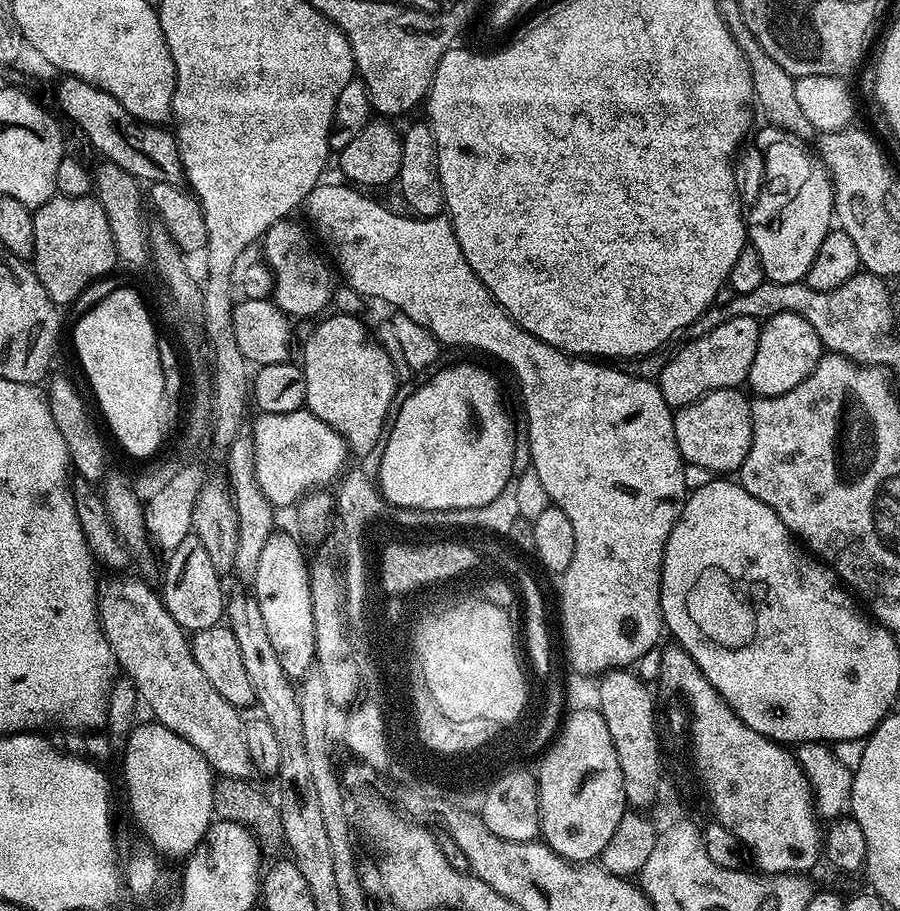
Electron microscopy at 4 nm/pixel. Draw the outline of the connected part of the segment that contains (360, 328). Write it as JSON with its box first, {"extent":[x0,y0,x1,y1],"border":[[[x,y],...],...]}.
{"extent":[302,314,398,457],"border":[[[332,314],[329,320],[323,320],[319,321],[321,324],[309,334],[308,341],[304,344],[304,360],[302,359],[302,367],[306,374],[304,403],[307,411],[322,418],[326,426],[330,426],[346,441],[353,457],[368,456],[381,447],[386,436],[386,425],[389,423],[390,413],[397,399],[398,381],[394,374],[394,366],[370,328],[368,332],[367,326],[362,322],[363,319]]]}

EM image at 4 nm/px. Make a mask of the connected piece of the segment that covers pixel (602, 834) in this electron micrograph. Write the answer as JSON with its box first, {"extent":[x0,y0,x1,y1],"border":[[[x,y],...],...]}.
{"extent":[535,707,630,862],"border":[[[595,707],[569,711],[555,739],[539,757],[540,772],[535,773],[540,807],[540,836],[554,854],[573,862],[595,861],[606,850],[606,842],[618,830],[630,801],[622,786],[622,766],[618,766],[618,754],[614,754],[614,742],[606,726],[606,718]]]}

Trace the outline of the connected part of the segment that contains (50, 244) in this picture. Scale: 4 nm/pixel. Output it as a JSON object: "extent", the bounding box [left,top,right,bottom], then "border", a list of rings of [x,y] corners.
{"extent":[32,194,117,306],"border":[[[57,194],[35,209],[32,221],[35,244],[32,269],[58,306],[76,299],[90,282],[117,265],[110,226],[104,208],[95,197],[70,198]]]}

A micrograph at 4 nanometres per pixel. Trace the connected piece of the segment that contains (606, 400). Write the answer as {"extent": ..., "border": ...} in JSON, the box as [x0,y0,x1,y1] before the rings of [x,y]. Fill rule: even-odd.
{"extent":[302,182,690,674],"border":[[[321,182],[317,184],[314,190],[310,190],[310,194],[304,200],[302,208],[303,211],[308,211],[308,216],[312,219],[311,227],[314,229],[316,227],[315,235],[322,239],[328,240],[328,244],[332,247],[332,252],[336,255],[335,267],[338,269],[340,267],[340,272],[345,276],[347,287],[353,288],[356,292],[363,294],[365,297],[371,298],[371,296],[377,296],[384,304],[389,304],[392,308],[397,308],[396,312],[399,313],[401,317],[406,319],[412,319],[418,325],[428,328],[432,332],[432,335],[436,340],[440,342],[441,345],[447,346],[449,344],[452,348],[473,348],[476,352],[485,352],[488,356],[497,356],[506,367],[512,368],[512,372],[516,375],[516,384],[520,387],[520,396],[524,399],[524,416],[528,419],[528,452],[532,455],[532,460],[530,460],[530,466],[538,474],[538,479],[542,481],[542,486],[546,486],[546,494],[548,495],[549,501],[555,507],[562,510],[562,514],[566,514],[566,518],[570,518],[570,526],[574,526],[574,558],[570,558],[570,566],[562,574],[562,580],[564,580],[564,589],[560,592],[560,620],[564,623],[564,642],[562,641],[563,647],[568,647],[568,658],[566,654],[566,660],[572,663],[572,668],[576,672],[596,672],[595,674],[603,674],[611,669],[619,668],[621,666],[632,666],[635,660],[640,660],[656,643],[660,640],[660,632],[664,628],[664,615],[662,614],[662,606],[660,605],[660,571],[664,565],[664,551],[666,550],[666,542],[670,538],[670,530],[674,530],[674,526],[678,522],[678,518],[682,514],[684,509],[684,501],[688,499],[690,495],[690,490],[686,486],[686,478],[684,477],[684,460],[680,457],[680,451],[676,445],[676,439],[674,438],[674,422],[672,421],[674,410],[666,402],[666,398],[662,398],[662,390],[660,389],[659,383],[653,382],[651,380],[643,380],[637,376],[631,376],[626,370],[618,369],[616,366],[609,366],[604,362],[597,362],[592,358],[581,358],[579,356],[570,356],[567,352],[559,352],[554,346],[550,346],[546,342],[542,342],[538,338],[534,338],[534,334],[530,334],[526,330],[522,330],[518,325],[512,321],[511,316],[504,311],[503,308],[497,304],[496,299],[492,297],[486,290],[486,286],[479,278],[474,274],[474,270],[470,270],[470,262],[466,262],[466,258],[462,254],[462,246],[458,246],[458,238],[456,237],[456,232],[452,229],[451,219],[445,218],[443,215],[438,216],[426,216],[419,217],[415,214],[403,214],[404,216],[399,216],[396,212],[391,212],[384,204],[379,204],[376,200],[371,200],[369,193],[367,191],[361,190],[356,186],[349,186],[347,183],[339,182],[340,184],[327,184],[327,182]]]}

